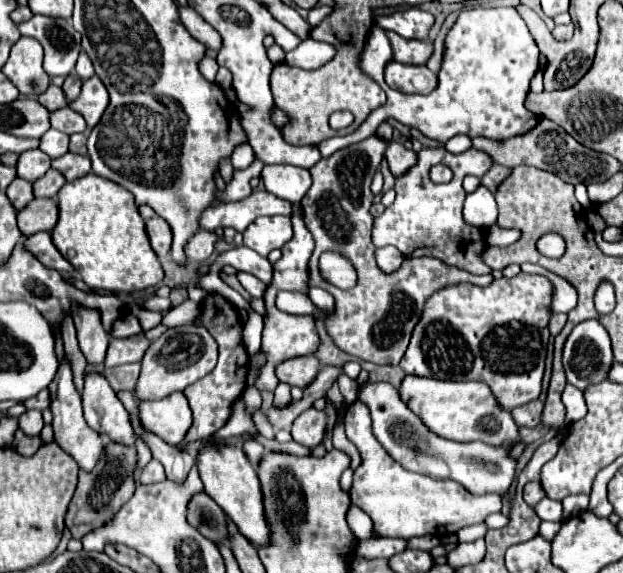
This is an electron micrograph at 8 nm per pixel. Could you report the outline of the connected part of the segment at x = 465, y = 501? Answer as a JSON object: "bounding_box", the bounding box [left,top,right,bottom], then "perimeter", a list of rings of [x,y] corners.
{"bounding_box":[345,402,501,538],"perimeter":[[[355,402],[347,412],[345,434],[357,446],[361,454],[361,466],[353,474],[353,484],[349,490],[351,502],[361,508],[375,524],[379,536],[389,538],[415,538],[415,536],[445,536],[455,534],[463,526],[479,524],[489,514],[501,510],[501,498],[495,494],[475,496],[463,490],[455,480],[435,480],[417,472],[405,470],[395,462],[371,432],[371,414],[363,402]]]}

